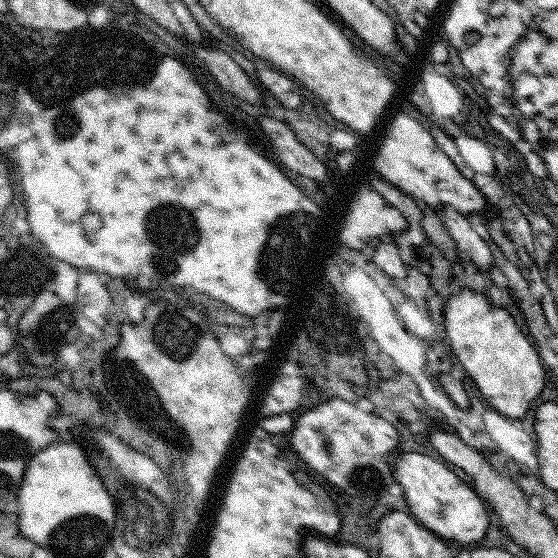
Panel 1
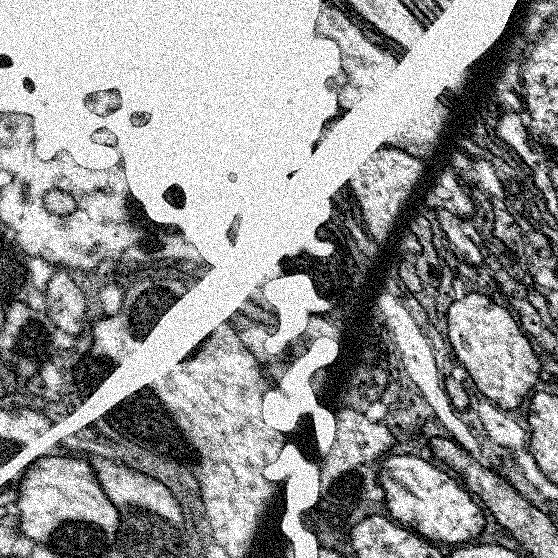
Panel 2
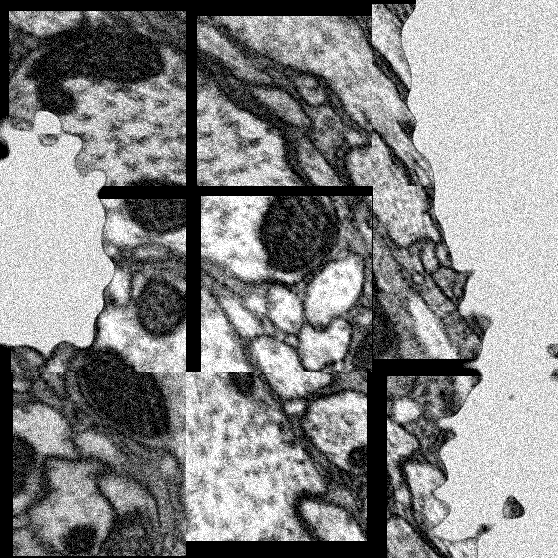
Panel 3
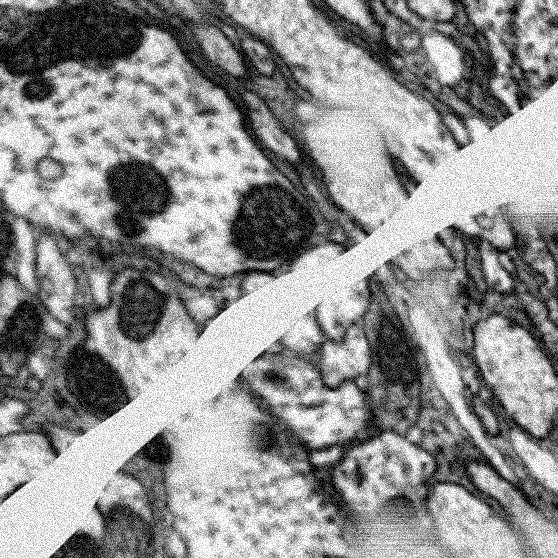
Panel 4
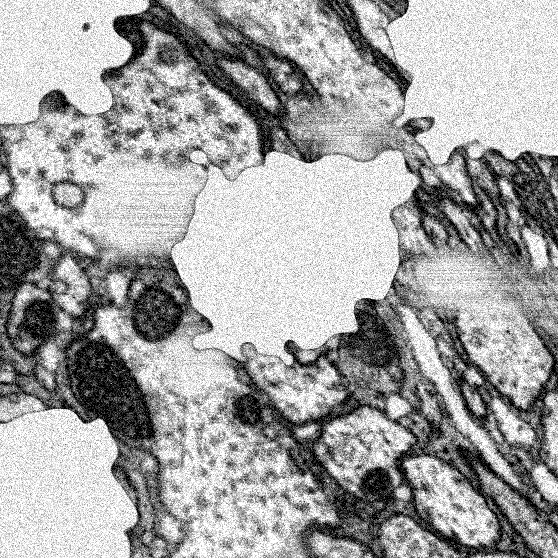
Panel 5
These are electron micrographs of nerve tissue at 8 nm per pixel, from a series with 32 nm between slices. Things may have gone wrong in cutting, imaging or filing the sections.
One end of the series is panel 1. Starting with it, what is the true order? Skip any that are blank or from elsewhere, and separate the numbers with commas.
1, 4, 2, 5, 3

